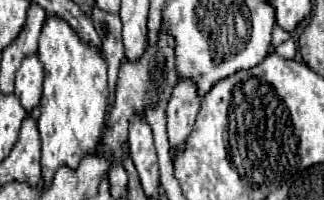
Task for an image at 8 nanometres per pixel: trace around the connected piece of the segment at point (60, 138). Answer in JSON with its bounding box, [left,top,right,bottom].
[37,16,107,184]

